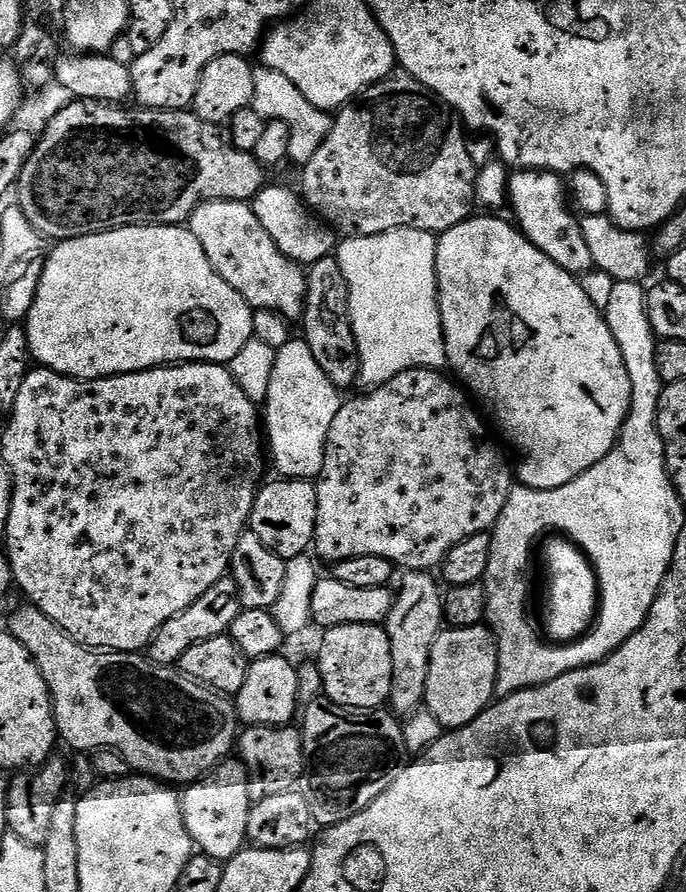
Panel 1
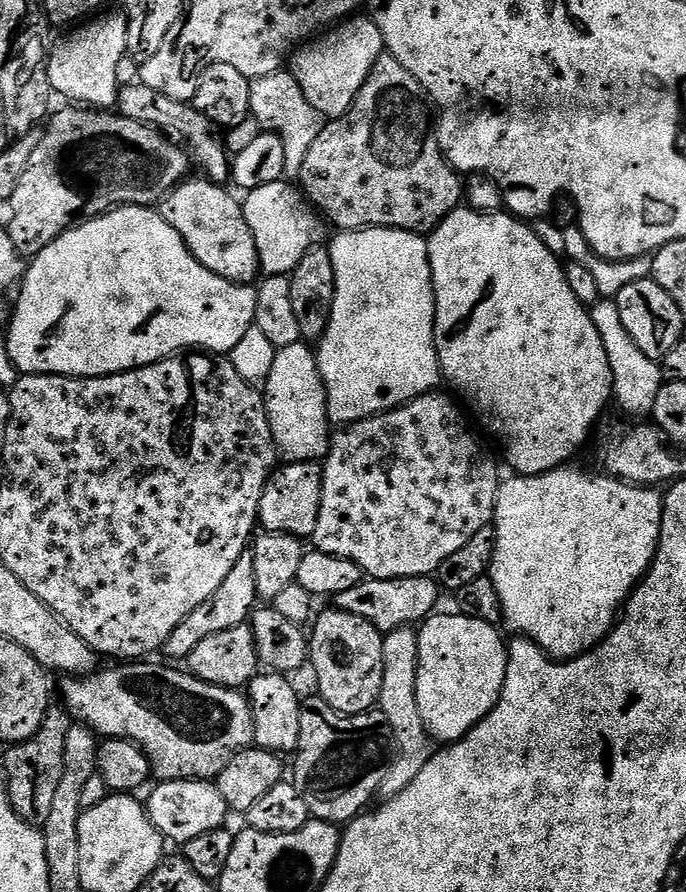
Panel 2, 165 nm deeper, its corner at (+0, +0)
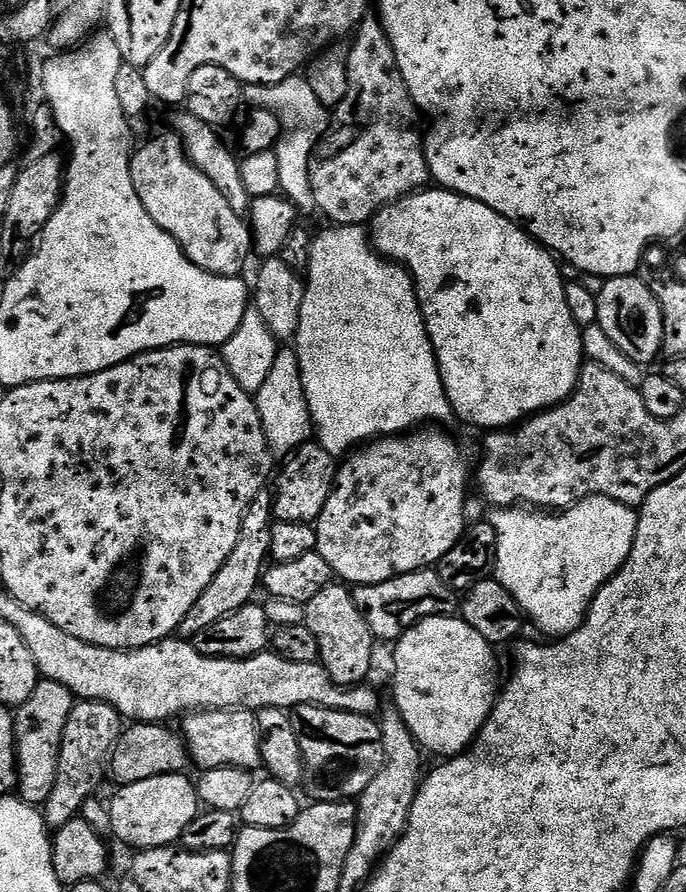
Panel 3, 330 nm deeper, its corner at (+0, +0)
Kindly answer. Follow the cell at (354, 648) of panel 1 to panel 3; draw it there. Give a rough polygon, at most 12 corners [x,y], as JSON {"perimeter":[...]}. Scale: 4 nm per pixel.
{"perimeter":[[333,582],[304,605],[318,662],[363,684],[374,637],[351,591]]}

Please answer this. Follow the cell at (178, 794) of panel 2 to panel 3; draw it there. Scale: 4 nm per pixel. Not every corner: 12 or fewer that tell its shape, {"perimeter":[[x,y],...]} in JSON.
{"perimeter":[[171,772],[117,787],[111,835],[132,850],[175,845],[202,811]]}

